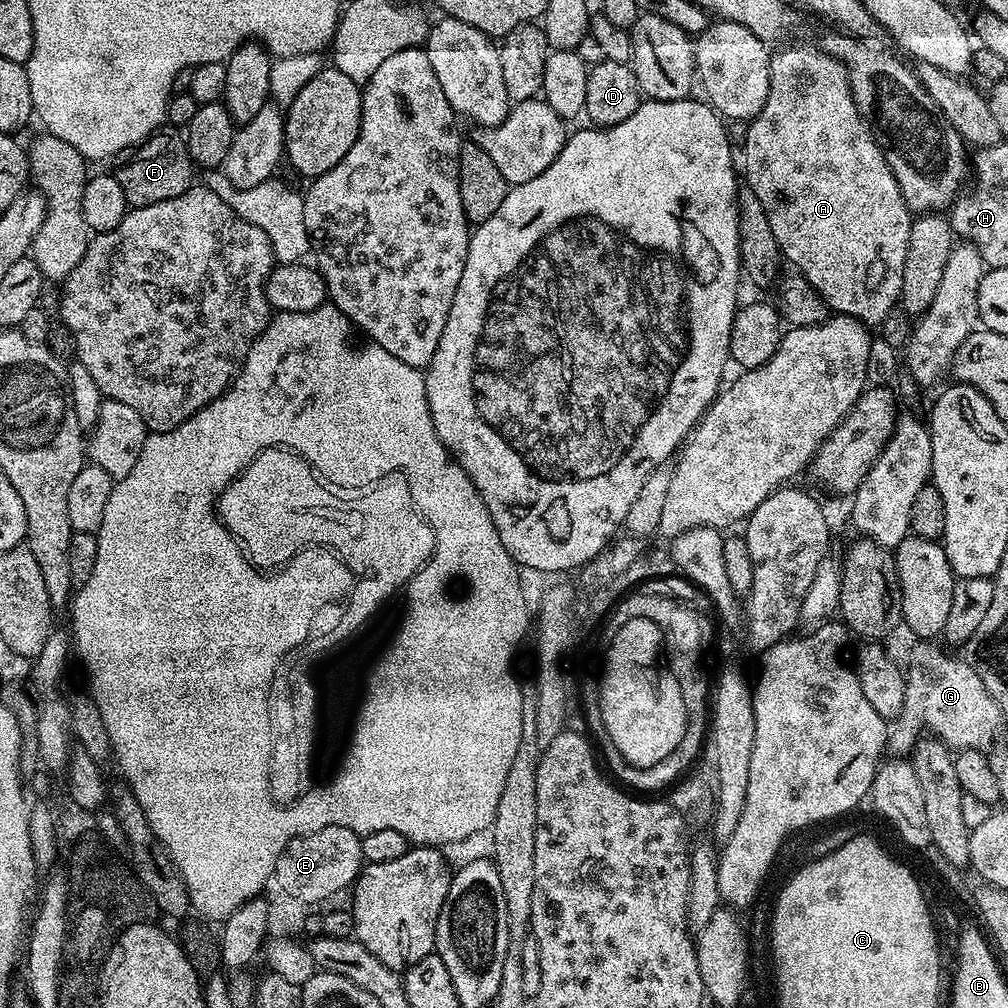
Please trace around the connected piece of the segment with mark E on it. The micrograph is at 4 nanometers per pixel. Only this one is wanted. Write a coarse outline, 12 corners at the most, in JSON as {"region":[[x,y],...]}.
{"region":[[350,827],[295,836],[275,863],[275,887],[316,906],[360,875]]}

